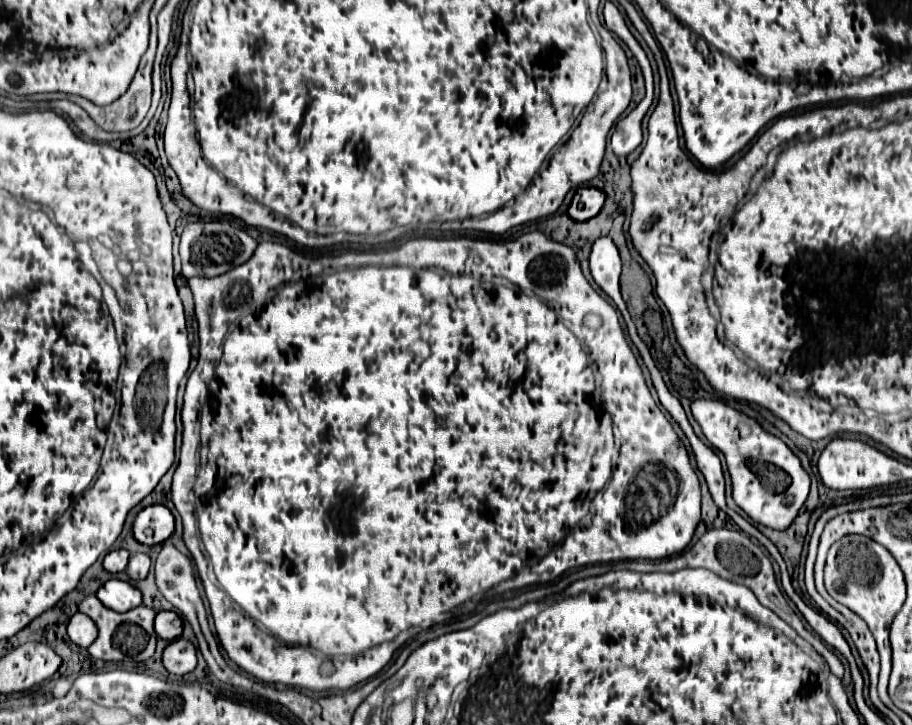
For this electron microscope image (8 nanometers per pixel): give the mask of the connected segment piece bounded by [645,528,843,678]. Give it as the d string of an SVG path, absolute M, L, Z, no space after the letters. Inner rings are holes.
M721 528L721 530L709 530L709 532L705 532L705 534L697 540L695 546L691 546L689 550L685 550L685 554L679 554L679 556L671 558L671 560L663 560L663 562L645 562L645 572L677 572L677 570L683 570L683 568L707 568L707 570L715 572L717 576L721 576L721 578L725 578L725 580L731 580L731 582L735 582L735 584L743 584L743 586L751 588L753 594L757 596L757 600L759 600L765 608L773 610L773 612L775 612L779 618L783 618L791 628L795 628L797 634L803 636L803 638L825 658L825 662L829 664L831 672L833 672L837 678L843 678L843 664L841 664L841 660L835 656L835 652L833 652L815 632L805 630L801 618L793 612L793 608L789 606L787 598L781 594L781 590L779 590L777 582L775 582L775 574L773 574L773 566L771 566L769 558L765 556L765 552L763 552L749 536L745 536L743 532L725 530L725 528Z

